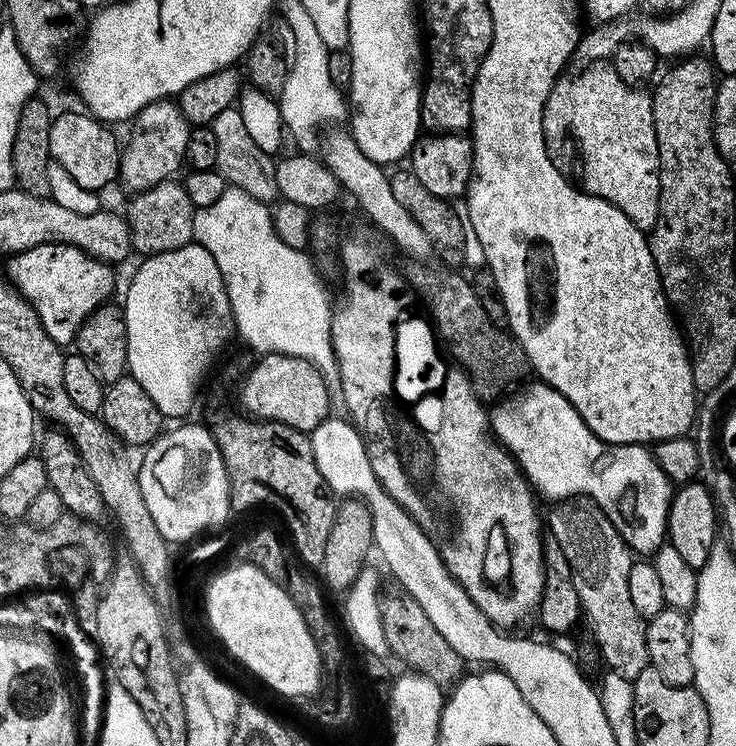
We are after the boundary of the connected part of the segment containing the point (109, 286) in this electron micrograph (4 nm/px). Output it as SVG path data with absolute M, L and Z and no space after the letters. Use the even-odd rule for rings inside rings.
M43 244L9 255L6 279L38 314L46 334L61 346L75 341L82 322L101 304L113 299L116 276L113 265L69 244Z

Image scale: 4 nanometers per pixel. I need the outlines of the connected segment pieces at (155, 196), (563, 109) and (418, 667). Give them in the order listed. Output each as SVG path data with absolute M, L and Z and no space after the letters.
M179 179L164 180L147 188L145 192L135 193L128 204L126 219L132 235L132 246L141 257L157 256L170 250L193 243L194 214L196 208L190 202L190 194Z
M601 62L589 65L587 68L581 68L574 71L573 76L569 74L561 75L556 85L550 90L548 100L544 103L545 121L552 122L557 120L558 123L564 124L564 128L568 132L572 132L572 136L576 139L576 148L580 151L580 180L583 191L588 192L591 196L602 198L606 202L610 202L618 210L622 210L622 214L626 214L626 218L630 218L630 222L634 222L634 226L639 228L641 232L651 233L652 227L656 225L658 218L658 206L660 205L660 155L658 154L658 138L654 134L654 110L652 109L652 97L643 87L632 87L627 84L615 73L611 63Z
M407 594L399 595L385 595L380 605L382 630L388 643L388 652L396 655L405 664L405 669L430 678L435 684L455 685L465 675L466 661L442 638L441 634L438 634L437 627L426 618L425 611L414 598Z

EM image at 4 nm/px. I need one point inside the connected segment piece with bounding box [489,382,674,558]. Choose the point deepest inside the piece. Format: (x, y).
(561, 457)

